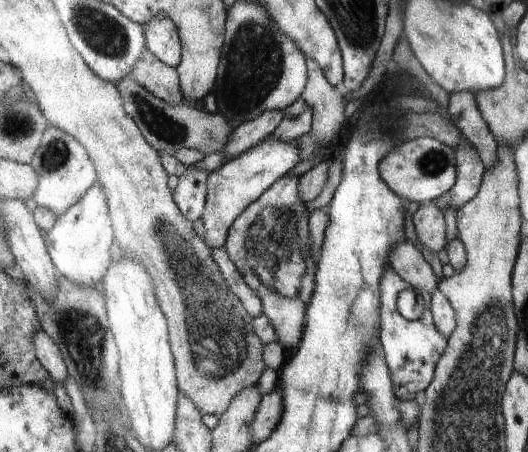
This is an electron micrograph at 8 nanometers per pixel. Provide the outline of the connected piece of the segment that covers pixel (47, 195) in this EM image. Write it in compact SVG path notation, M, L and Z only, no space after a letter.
M51 125L45 132L41 148L36 151L32 166L38 178L34 190L34 202L38 208L52 212L55 217L64 215L70 207L80 203L89 193L90 188L97 183L96 165L90 160L86 148L76 138Z

